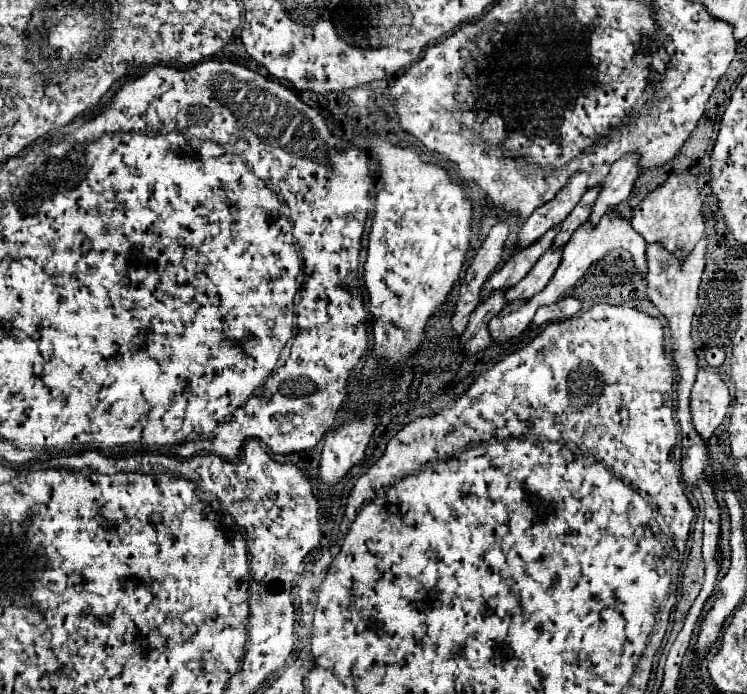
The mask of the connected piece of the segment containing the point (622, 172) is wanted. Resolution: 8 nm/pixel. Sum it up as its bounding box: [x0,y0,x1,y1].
[587,157,637,227]

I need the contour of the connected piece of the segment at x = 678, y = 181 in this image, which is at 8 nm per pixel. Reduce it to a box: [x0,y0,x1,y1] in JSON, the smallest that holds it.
[631,173,705,259]

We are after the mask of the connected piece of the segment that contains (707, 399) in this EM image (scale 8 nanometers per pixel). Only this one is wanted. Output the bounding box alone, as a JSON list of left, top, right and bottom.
[691,369,731,439]

